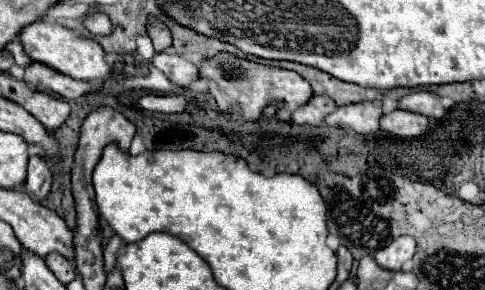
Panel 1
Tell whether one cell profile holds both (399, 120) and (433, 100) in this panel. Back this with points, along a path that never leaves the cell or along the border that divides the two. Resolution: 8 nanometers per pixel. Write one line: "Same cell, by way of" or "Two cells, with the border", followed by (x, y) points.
Two cells, with the border (394, 107), (405, 111), (410, 111), (413, 113), (419, 113), (419, 115), (426, 115), (428, 118), (431, 119)

